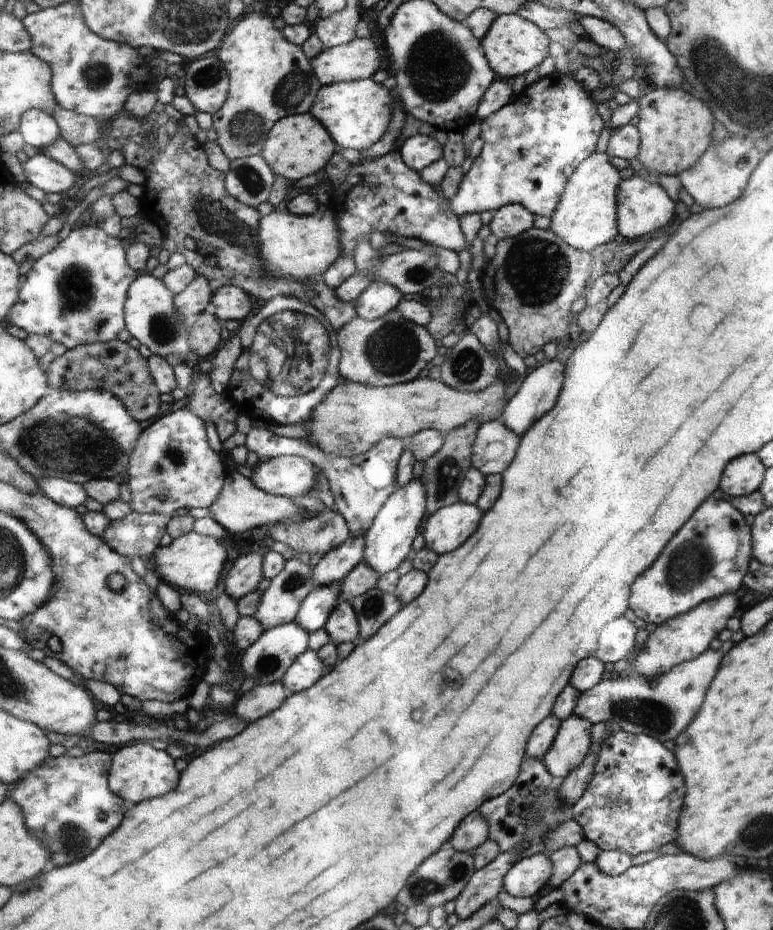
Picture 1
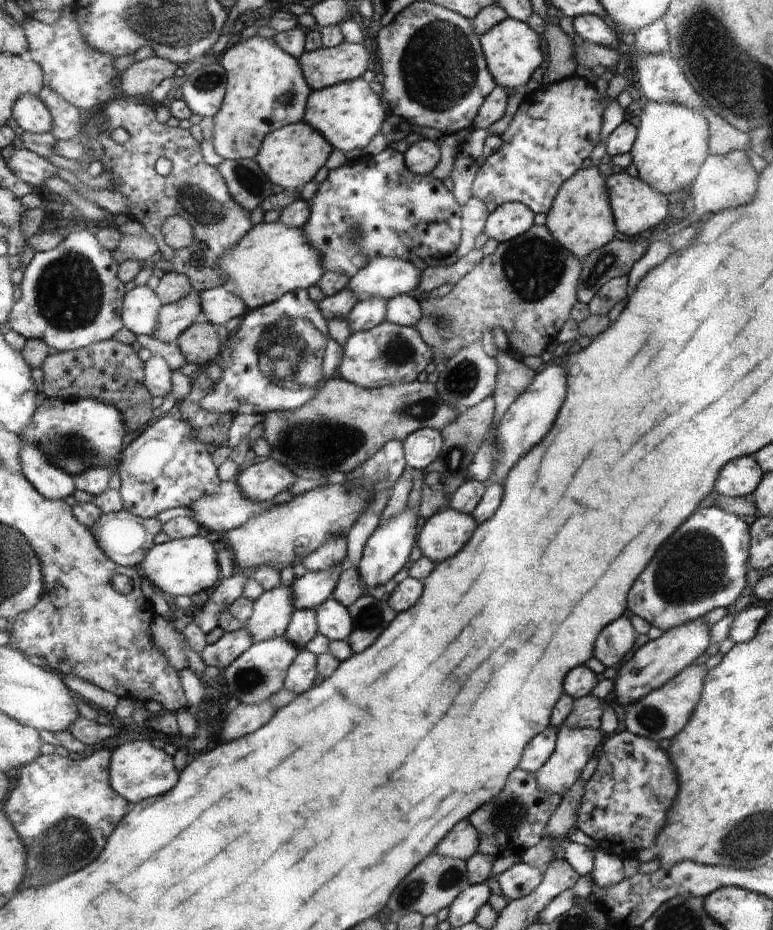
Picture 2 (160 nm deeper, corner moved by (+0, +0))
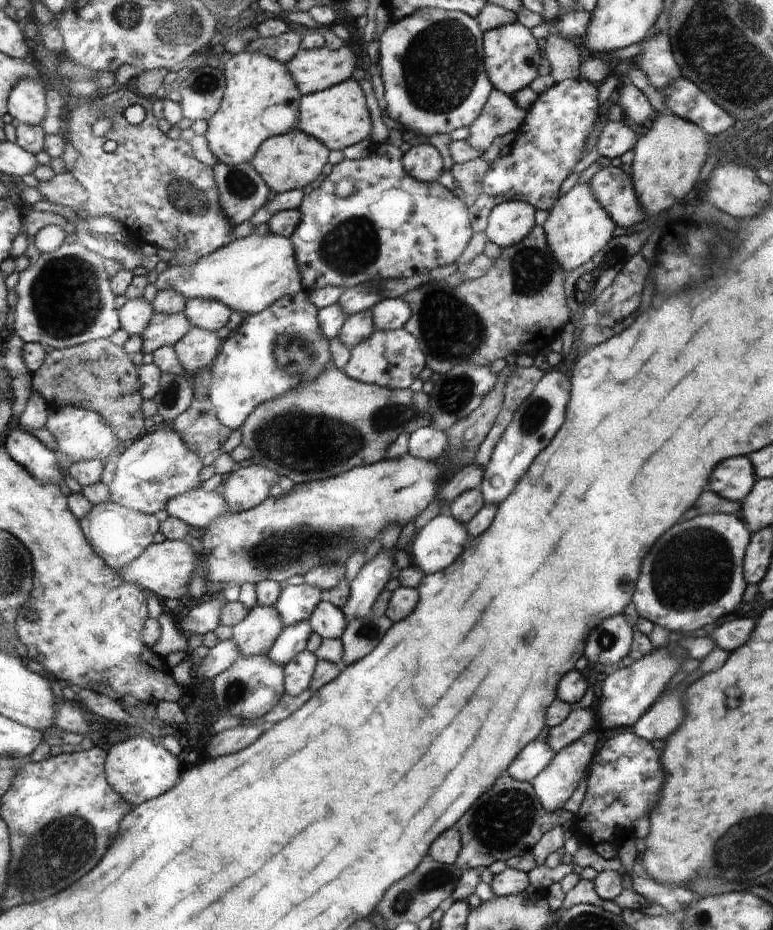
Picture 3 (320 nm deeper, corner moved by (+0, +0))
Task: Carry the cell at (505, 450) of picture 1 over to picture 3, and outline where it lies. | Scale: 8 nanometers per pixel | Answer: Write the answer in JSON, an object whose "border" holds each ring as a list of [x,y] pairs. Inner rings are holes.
{"border":[[[474,464],[459,468],[452,474],[452,478],[441,488],[440,514],[451,514],[451,503],[463,492],[478,489],[483,479],[484,469]]]}

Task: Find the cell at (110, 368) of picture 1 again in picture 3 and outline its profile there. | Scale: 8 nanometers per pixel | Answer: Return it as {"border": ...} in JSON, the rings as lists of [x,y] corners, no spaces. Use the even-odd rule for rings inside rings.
{"border":[[[110,339],[90,341],[67,349],[54,349],[48,356],[44,366],[33,375],[35,390],[47,398],[52,408],[79,406],[101,413],[112,426],[118,442],[136,442],[144,434],[142,422],[139,370],[132,364],[128,354],[120,345],[114,346]]]}

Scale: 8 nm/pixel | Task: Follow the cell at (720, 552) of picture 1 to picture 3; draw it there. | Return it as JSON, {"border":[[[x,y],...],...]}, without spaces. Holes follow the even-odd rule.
{"border":[[[703,514],[674,524],[642,564],[642,584],[634,592],[639,616],[670,632],[694,632],[732,614],[745,596],[742,560],[748,542],[750,532],[733,514]]]}

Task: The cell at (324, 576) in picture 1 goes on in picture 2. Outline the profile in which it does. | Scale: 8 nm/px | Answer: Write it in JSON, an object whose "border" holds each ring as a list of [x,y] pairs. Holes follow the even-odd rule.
{"border":[[[342,567],[338,569],[330,569],[327,571],[308,571],[302,577],[297,577],[292,584],[293,592],[293,607],[296,609],[316,609],[326,599],[332,596],[336,590],[339,574],[342,572]]]}

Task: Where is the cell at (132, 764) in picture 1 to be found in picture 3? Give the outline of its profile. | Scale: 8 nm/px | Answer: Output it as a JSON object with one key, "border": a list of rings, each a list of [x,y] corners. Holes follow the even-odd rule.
{"border":[[[134,737],[117,742],[107,752],[105,775],[108,784],[131,805],[138,806],[148,799],[172,790],[180,778],[180,762],[152,738]]]}

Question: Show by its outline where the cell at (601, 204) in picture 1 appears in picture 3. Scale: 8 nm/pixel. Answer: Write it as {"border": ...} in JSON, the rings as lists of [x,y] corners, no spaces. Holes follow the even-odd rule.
{"border":[[[576,183],[561,199],[557,200],[554,208],[549,210],[549,216],[543,228],[554,258],[564,272],[568,273],[588,262],[594,254],[600,252],[610,242],[614,222],[597,201],[597,197],[593,195],[590,185]]]}

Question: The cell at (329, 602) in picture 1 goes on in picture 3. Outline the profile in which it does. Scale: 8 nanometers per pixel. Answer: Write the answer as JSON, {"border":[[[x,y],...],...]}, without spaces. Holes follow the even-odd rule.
{"border":[[[308,621],[284,627],[280,638],[269,651],[269,658],[282,666],[290,663],[298,654],[306,650],[306,642],[312,632],[313,629],[310,628]]]}

